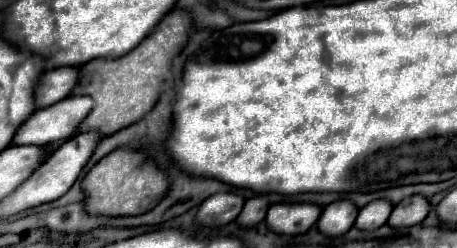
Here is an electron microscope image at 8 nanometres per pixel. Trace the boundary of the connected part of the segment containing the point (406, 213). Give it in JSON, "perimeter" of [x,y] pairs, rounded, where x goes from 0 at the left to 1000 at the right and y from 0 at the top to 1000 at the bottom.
{"perimeter":[[[897,790],[880,806],[871,831],[862,831],[849,903],[858,919],[897,919],[919,903],[941,847],[941,823],[928,790]]]}

